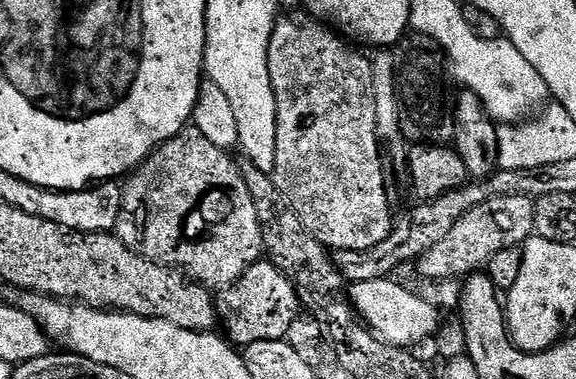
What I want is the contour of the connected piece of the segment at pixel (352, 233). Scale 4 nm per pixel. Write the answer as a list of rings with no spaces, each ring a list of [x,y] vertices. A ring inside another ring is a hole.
[[[281,17],[276,24],[276,33],[272,36],[270,65],[272,68],[272,87],[276,93],[276,169],[274,177],[276,187],[282,196],[298,212],[298,220],[311,232],[329,251],[337,250],[369,250],[374,244],[382,244],[386,236],[394,228],[392,222],[392,206],[388,203],[388,182],[384,179],[384,166],[376,155],[376,149],[381,148],[382,139],[376,129],[376,93],[374,92],[374,72],[372,58],[361,52],[355,45],[349,44],[339,33],[333,32],[327,25],[316,20],[299,22],[296,18]]]

